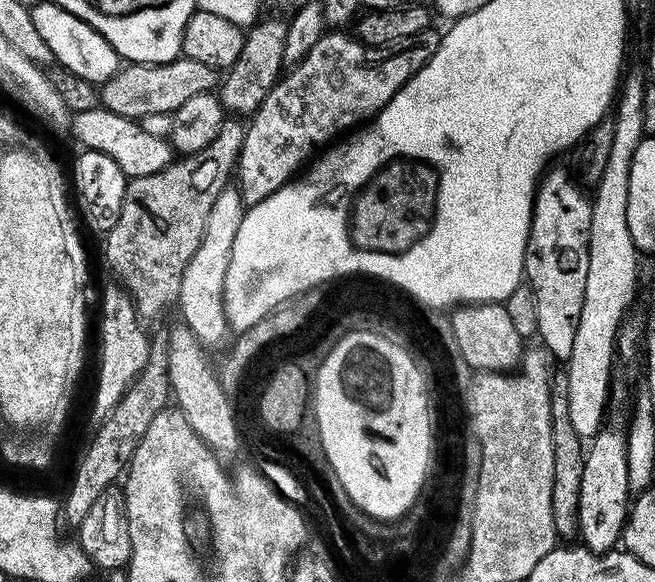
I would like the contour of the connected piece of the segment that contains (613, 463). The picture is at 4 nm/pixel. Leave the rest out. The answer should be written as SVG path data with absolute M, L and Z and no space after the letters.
M601 427L587 445L582 470L582 490L580 491L578 536L584 539L581 540L583 547L597 554L613 551L621 543L624 521L628 518L630 507L627 438L621 429L619 432L616 428L608 427Z

